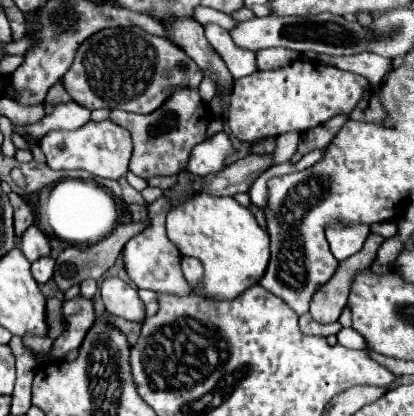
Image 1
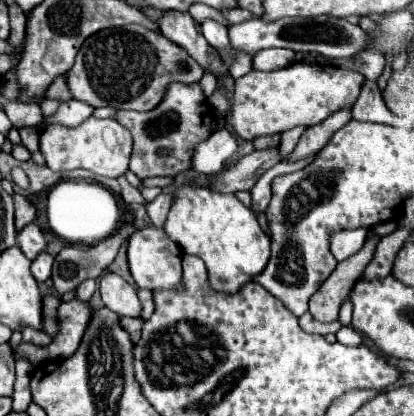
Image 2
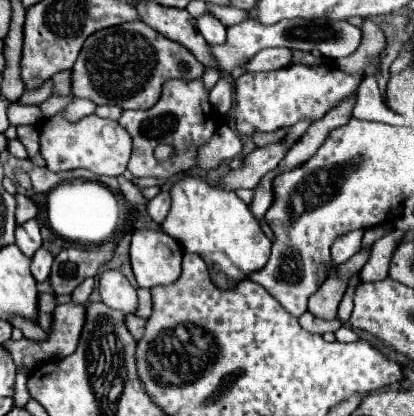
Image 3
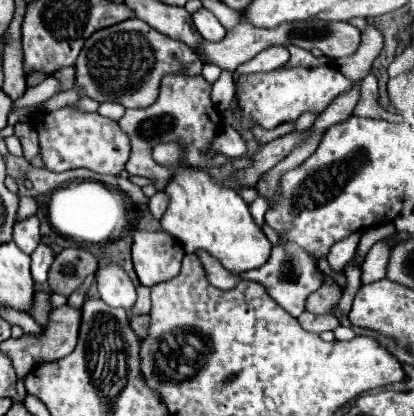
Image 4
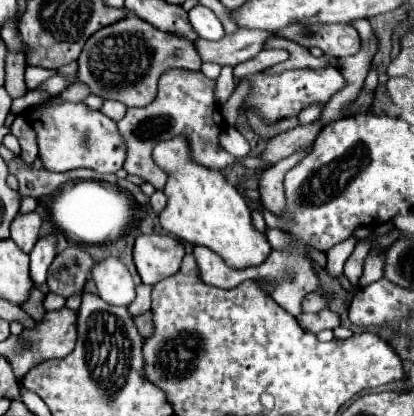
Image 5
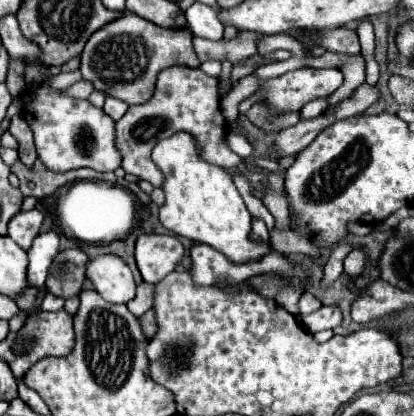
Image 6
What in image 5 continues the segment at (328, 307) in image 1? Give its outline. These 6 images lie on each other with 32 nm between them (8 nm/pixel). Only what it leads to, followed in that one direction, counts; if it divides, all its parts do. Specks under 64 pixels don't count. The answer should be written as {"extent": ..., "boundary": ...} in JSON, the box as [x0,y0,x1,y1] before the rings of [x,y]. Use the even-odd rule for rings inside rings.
{"extent":[302,292,326,312],"boundary":[[[314,292],[302,300],[302,312],[320,312],[320,308],[324,306],[326,306],[326,300]]]}

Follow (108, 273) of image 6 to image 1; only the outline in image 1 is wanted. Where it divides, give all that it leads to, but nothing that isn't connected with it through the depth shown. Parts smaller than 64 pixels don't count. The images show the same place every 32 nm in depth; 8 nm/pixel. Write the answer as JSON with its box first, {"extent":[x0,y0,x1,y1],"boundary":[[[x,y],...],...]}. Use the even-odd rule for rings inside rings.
{"extent":[100,276,144,322],"boundary":[[[118,276],[104,278],[104,282],[100,286],[100,294],[102,294],[106,310],[112,312],[114,316],[122,316],[122,318],[128,318],[134,322],[144,320],[144,304],[138,298],[136,288],[132,288]]]}

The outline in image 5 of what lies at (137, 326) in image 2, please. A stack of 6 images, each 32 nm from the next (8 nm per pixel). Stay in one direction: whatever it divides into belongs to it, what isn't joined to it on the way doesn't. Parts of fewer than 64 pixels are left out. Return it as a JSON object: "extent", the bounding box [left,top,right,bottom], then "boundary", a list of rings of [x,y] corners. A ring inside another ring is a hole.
{"extent":[134,312,152,338],"boundary":[[[146,312],[142,316],[136,316],[134,320],[136,320],[136,326],[140,326],[140,334],[144,338],[152,336],[152,312]]]}

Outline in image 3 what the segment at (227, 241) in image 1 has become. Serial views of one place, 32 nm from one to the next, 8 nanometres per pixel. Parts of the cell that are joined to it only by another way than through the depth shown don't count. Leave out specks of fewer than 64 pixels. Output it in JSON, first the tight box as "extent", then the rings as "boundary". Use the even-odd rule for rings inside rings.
{"extent":[162,174,272,284],"boundary":[[[182,174],[182,178],[172,184],[170,196],[172,206],[162,222],[162,230],[178,240],[186,252],[200,254],[208,264],[222,270],[234,284],[268,262],[272,242],[236,192],[212,186],[202,176]]]}

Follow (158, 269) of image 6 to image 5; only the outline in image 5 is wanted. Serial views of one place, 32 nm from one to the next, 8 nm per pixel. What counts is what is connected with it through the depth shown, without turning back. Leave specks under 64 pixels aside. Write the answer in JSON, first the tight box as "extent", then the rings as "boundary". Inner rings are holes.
{"extent":[134,233,184,286],"boundary":[[[139,233],[134,244],[136,270],[144,284],[154,286],[174,274],[184,258],[184,245],[176,238],[161,233]]]}

